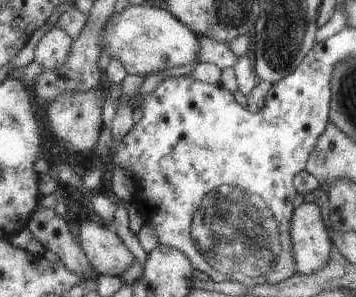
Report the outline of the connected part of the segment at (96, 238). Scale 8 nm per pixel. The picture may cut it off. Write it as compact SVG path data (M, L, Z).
M95 221L78 222L76 240L96 273L120 276L133 265L132 254L111 227Z

